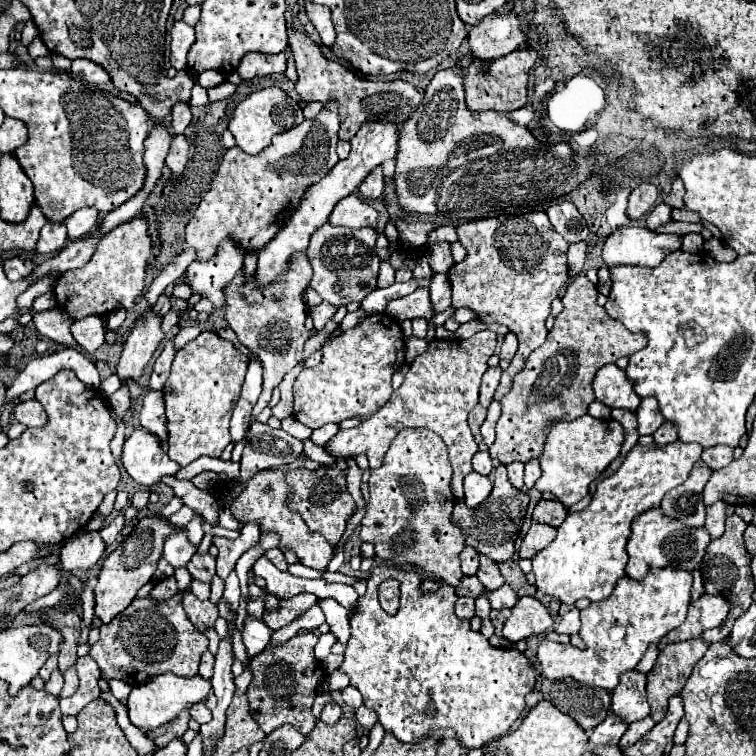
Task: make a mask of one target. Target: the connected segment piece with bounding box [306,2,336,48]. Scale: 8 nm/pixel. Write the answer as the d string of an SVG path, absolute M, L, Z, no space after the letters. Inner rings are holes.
M306 2L306 14L308 14L310 22L316 26L316 30L322 38L322 44L330 48L334 44L334 36L336 36L334 24L332 24L332 18L330 18L330 8L314 4L314 2Z

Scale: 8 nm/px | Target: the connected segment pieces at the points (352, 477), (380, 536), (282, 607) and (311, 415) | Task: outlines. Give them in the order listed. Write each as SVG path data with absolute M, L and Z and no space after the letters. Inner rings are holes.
M348 458L346 460L348 464L348 470L346 470L346 480L348 480L348 492L352 494L354 502L358 508L364 506L364 498L360 494L360 484L362 484L362 470L356 466L356 460L354 458Z
M426 428L400 430L384 456L384 464L370 470L370 502L362 520L360 538L372 542L376 556L384 562L418 566L434 574L436 580L456 588L462 580L458 556L464 548L464 534L450 522L454 508L450 476L448 448L436 432Z
M298 594L282 600L274 610L264 610L262 618L266 618L266 626L270 630L280 630L282 626L290 624L294 618L302 616L314 604L316 604L314 594Z
M370 314L358 326L332 338L322 348L322 362L316 368L302 370L294 382L294 418L310 428L322 428L328 422L340 424L346 418L370 418L376 414L392 396L392 374L398 370L404 358L404 334L396 320L388 314Z

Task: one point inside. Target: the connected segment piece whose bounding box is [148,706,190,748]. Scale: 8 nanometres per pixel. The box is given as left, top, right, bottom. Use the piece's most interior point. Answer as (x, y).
(175, 729)

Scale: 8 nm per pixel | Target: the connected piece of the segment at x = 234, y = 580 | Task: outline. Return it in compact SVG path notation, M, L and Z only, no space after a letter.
M232 572L232 574L226 578L224 600L226 600L226 602L230 602L232 610L236 610L236 608L238 608L238 602L240 602L240 586L238 586L238 576L236 576L236 572Z

